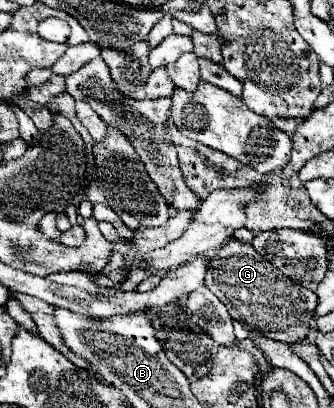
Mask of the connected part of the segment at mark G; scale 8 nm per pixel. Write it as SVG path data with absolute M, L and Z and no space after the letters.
M230 238L216 252L216 256L210 260L208 270L206 270L206 286L224 302L230 316L234 320L238 320L248 332L258 332L258 334L278 340L278 342L300 342L300 340L308 338L310 320L316 312L316 294L312 290L292 282L290 278L286 278L286 274L276 270L276 266L272 266L268 260L264 260L264 256L256 254L254 246L250 246L248 242Z

